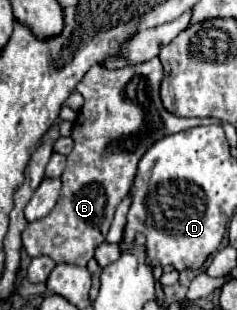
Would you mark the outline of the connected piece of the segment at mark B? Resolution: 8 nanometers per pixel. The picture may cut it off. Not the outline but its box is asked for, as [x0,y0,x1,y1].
[23,58,217,266]

